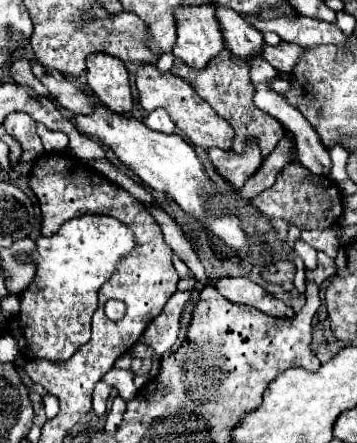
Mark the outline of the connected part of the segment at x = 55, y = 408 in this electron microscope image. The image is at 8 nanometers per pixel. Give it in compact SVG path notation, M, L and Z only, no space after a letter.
M46 394L46 396L43 397L43 405L44 408L46 408L46 416L48 419L54 418L60 410L59 401L56 396L52 396L52 394Z

